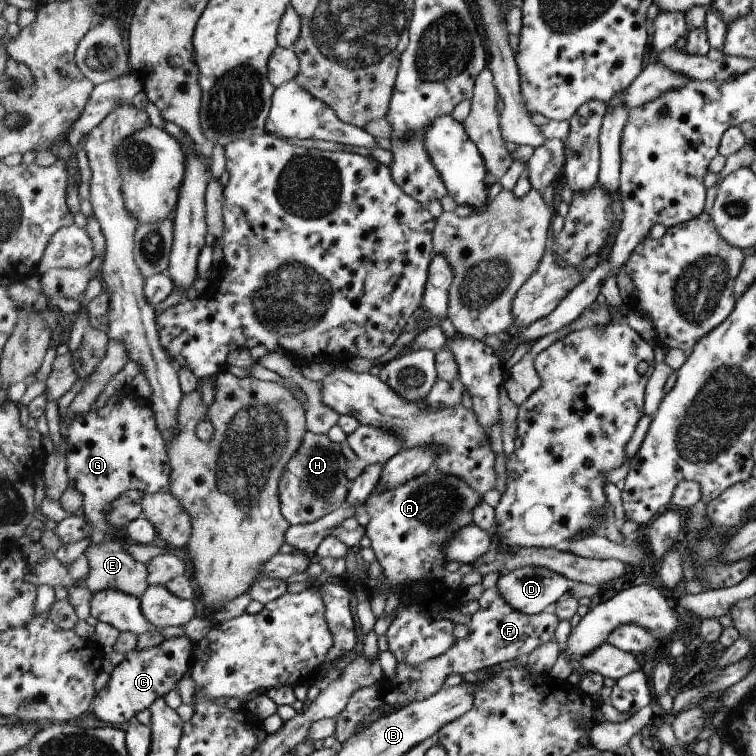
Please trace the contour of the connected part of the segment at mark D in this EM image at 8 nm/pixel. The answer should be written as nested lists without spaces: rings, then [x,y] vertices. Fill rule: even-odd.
[[[526,566],[501,575],[497,584],[501,596],[513,608],[534,615],[550,610],[569,590],[568,578],[549,568]]]

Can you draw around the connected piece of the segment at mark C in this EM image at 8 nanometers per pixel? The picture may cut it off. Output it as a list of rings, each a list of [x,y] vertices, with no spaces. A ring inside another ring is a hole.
[[[185,636],[179,638],[169,638],[169,640],[161,640],[159,646],[153,646],[151,650],[133,650],[125,655],[125,660],[119,663],[110,675],[107,686],[93,699],[93,714],[103,722],[112,724],[113,726],[123,726],[125,722],[133,720],[139,712],[151,708],[159,698],[166,698],[171,690],[177,690],[180,687],[183,674],[189,672],[190,662],[194,643],[189,642]]]

